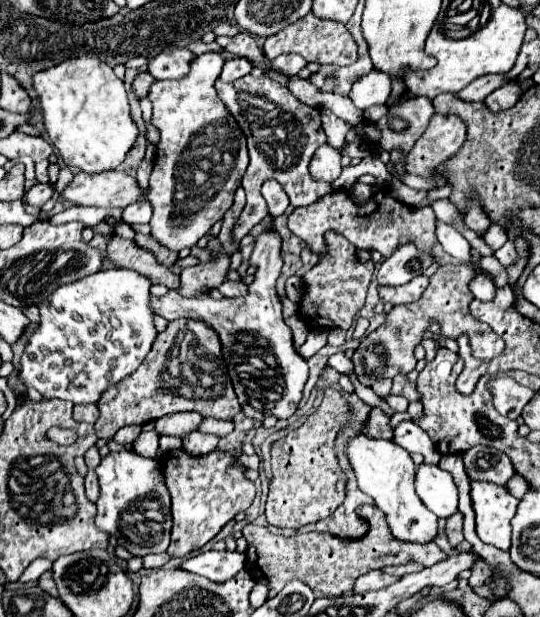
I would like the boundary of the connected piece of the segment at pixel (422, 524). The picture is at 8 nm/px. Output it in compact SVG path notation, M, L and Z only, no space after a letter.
M360 435L348 445L348 459L356 471L358 487L368 493L376 507L386 515L390 533L398 541L406 543L430 543L438 537L438 517L418 499L414 489L416 465L406 449L392 441L370 439L368 435Z

